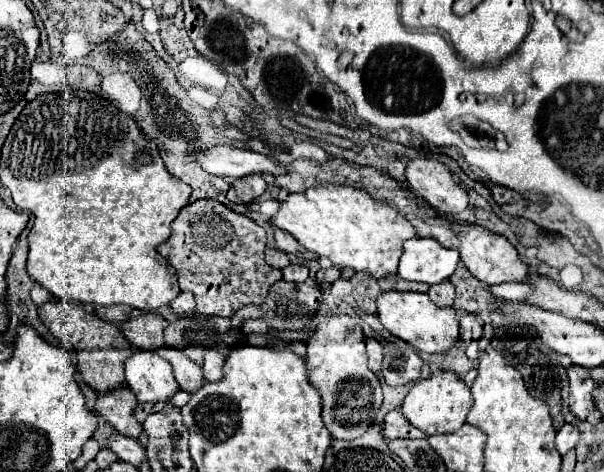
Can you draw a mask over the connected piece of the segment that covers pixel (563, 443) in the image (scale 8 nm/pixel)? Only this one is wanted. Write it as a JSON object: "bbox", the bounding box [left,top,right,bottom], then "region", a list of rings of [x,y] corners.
{"bbox":[557,423,579,455],"region":[[[565,423],[559,431],[557,431],[557,451],[561,453],[561,455],[565,455],[569,449],[573,449],[575,445],[577,445],[577,441],[579,441],[579,429],[575,427],[575,425],[569,425],[569,423]]]}

